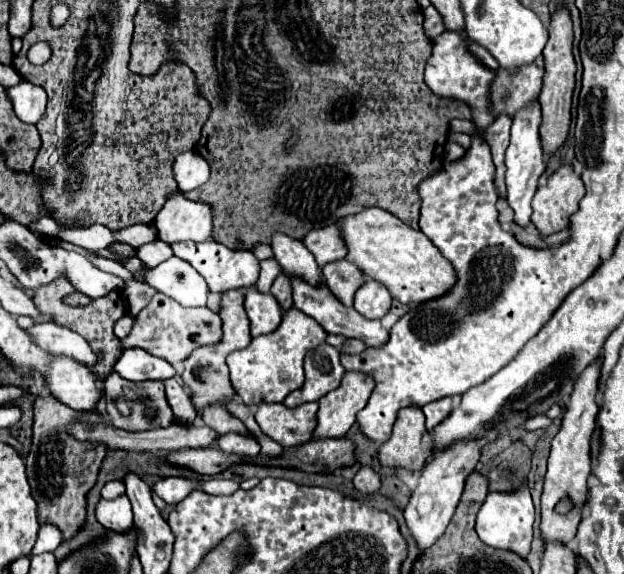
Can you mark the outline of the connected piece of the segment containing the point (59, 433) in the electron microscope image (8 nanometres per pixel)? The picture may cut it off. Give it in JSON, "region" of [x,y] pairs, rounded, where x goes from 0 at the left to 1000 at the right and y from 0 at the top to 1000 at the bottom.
{"region":[[[69,667],[69,685],[56,695],[56,737],[53,775],[40,800],[43,831],[53,866],[63,887],[63,911],[85,911],[101,925],[101,939],[111,939],[136,911],[136,862],[152,845],[159,814],[168,800],[171,779],[162,772],[123,772],[117,758],[104,754],[111,730],[143,730],[143,737],[162,737],[159,716],[117,716],[101,702],[91,702],[79,688],[79,674]]]}

